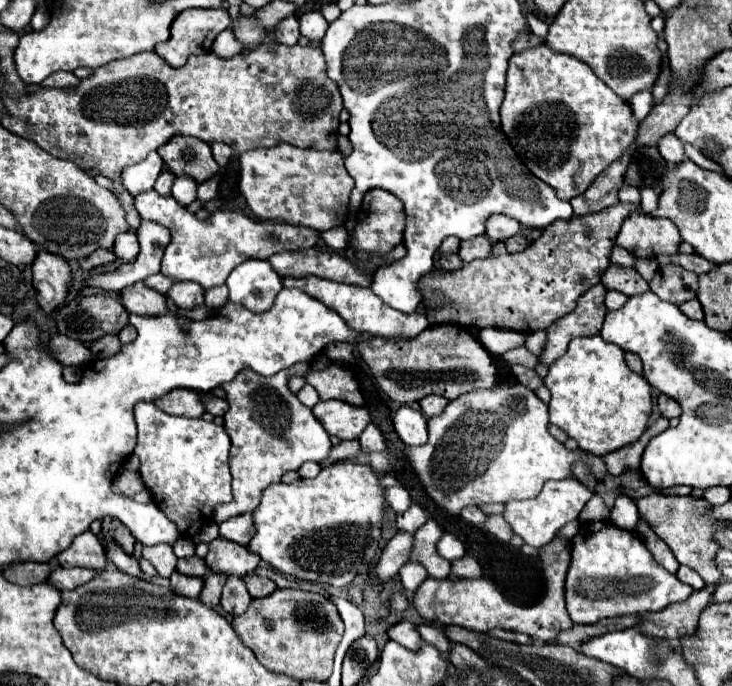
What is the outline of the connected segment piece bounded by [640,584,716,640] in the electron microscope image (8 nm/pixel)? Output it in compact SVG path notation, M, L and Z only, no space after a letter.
M716 584L704 586L698 592L694 590L690 594L690 598L684 602L670 604L664 610L654 612L654 614L644 614L640 620L642 622L640 630L646 636L658 638L658 640L662 640L662 638L676 640L686 634L694 634L696 626L698 626L698 614L706 608L714 590L716 590Z

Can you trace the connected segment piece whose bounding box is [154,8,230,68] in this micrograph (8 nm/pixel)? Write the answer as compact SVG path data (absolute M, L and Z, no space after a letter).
M190 8L190 10L184 10L174 18L174 22L170 26L170 38L166 42L160 42L154 52L158 56L162 56L172 68L182 66L190 56L210 52L214 38L222 30L226 30L228 26L230 26L230 14L226 8Z

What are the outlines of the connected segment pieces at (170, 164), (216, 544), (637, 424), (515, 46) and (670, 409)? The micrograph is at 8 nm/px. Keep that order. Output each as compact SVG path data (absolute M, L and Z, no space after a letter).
M174 136L158 150L158 154L172 174L194 178L198 184L206 182L206 178L214 178L220 172L216 160L212 158L210 146L198 138Z
M216 538L208 544L208 554L204 558L206 566L212 572L228 574L228 576L246 576L252 574L258 566L260 558L252 554L246 546L228 542L224 538Z
M600 336L574 338L568 352L550 366L544 386L552 394L550 422L574 438L582 450L596 456L636 442L652 414L650 384L628 368L622 348L604 342Z
M526 26L526 28L518 34L518 38L512 42L512 50L514 50L514 54L520 54L522 50L534 48L534 46L538 46L538 44L542 44L542 42L544 42L544 40L542 40L540 36L532 34L530 26Z
M666 394L658 396L658 408L660 408L660 412L662 412L664 418L674 418L674 416L680 416L680 412L682 412L680 406L678 406L678 402L672 400Z

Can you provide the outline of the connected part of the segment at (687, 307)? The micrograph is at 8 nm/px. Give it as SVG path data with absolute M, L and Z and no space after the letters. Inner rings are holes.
M688 300L688 302L680 304L680 310L682 310L688 318L692 318L692 320L702 320L702 318L704 318L704 312L702 312L702 306L700 306L698 300Z

